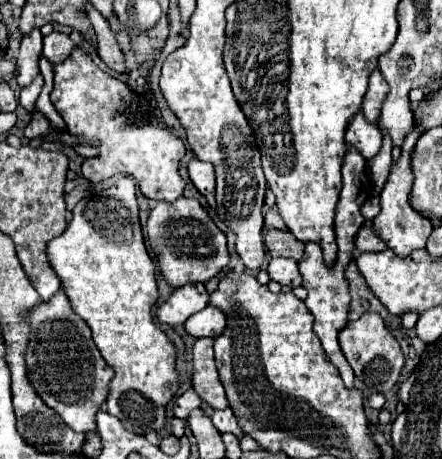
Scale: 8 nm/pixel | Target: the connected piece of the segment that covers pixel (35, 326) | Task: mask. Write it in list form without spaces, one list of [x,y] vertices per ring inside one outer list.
[[[62,289],[50,301],[38,303],[38,309],[30,313],[30,323],[32,331],[26,349],[26,365],[36,393],[40,393],[46,405],[50,405],[74,431],[96,431],[96,413],[106,401],[108,383],[114,373],[96,349],[90,327],[72,311]]]

